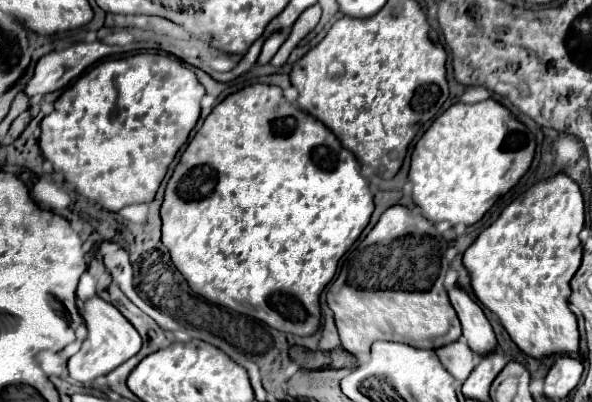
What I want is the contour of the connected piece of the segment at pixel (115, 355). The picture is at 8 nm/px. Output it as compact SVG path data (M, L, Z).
M97 296L85 302L85 322L87 322L89 334L87 334L85 342L81 344L81 350L75 356L71 356L67 362L69 376L83 384L91 382L99 376L107 376L111 370L115 370L125 360L135 356L141 348L141 336L131 326L131 322L125 320L125 316L115 306L111 306L109 302L105 302Z

